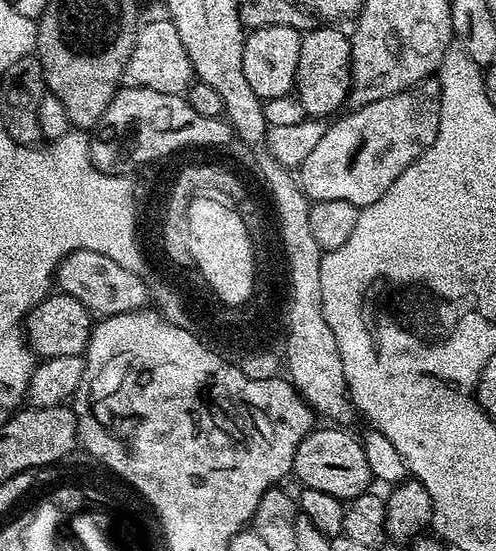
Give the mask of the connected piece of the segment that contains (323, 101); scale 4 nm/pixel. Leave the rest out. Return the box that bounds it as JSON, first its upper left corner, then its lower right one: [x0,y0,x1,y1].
[295,26,351,118]

